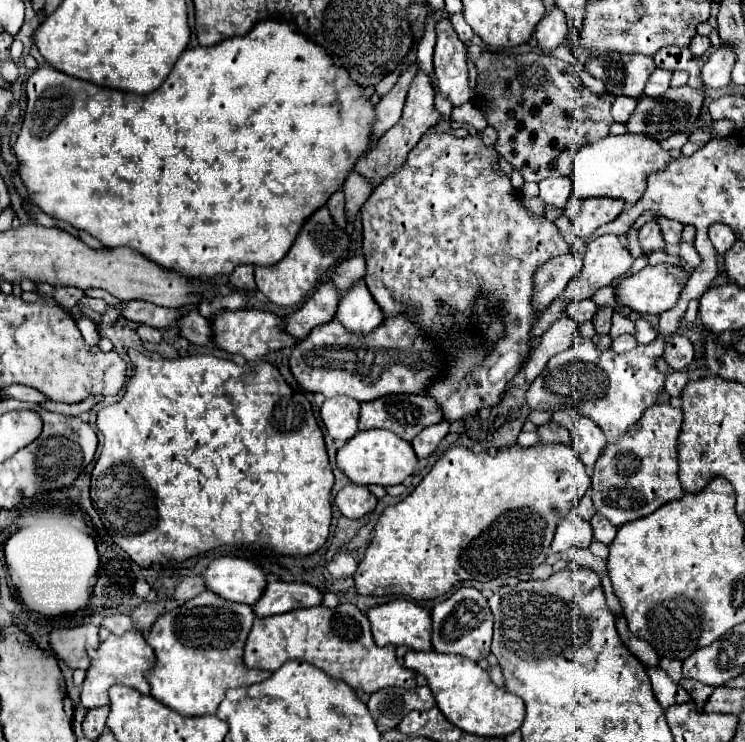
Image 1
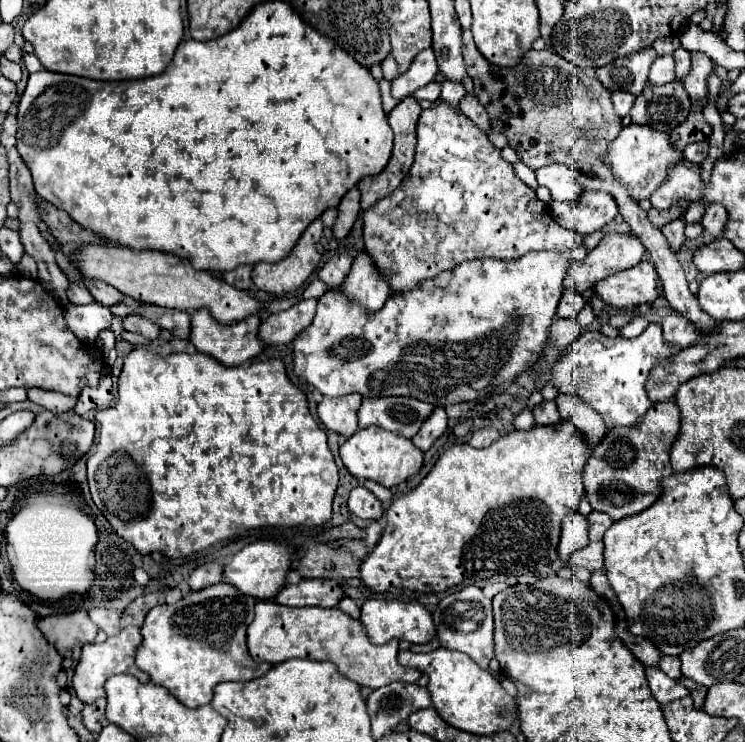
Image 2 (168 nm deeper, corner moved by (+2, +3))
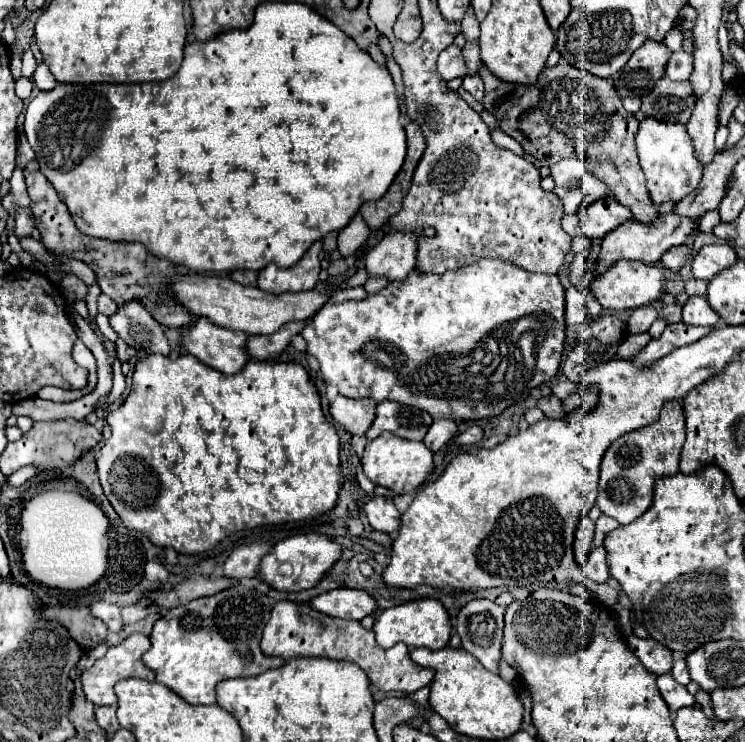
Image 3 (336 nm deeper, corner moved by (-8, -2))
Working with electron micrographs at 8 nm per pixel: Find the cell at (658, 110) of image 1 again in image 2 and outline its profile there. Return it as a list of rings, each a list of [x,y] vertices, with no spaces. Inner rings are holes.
[[[680,81],[660,85],[660,87],[658,85],[646,85],[646,89],[636,97],[636,101],[634,101],[632,109],[630,109],[632,123],[650,125],[650,127],[660,129],[660,131],[676,129],[682,121],[686,121],[688,113],[690,113],[690,99],[686,99],[686,91],[684,91]]]

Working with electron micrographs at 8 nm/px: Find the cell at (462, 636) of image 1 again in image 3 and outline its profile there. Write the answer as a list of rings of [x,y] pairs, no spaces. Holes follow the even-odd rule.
[[[476,598],[460,608],[456,616],[456,632],[462,640],[462,648],[476,656],[480,664],[498,672],[502,628],[504,628],[504,608],[492,600]]]

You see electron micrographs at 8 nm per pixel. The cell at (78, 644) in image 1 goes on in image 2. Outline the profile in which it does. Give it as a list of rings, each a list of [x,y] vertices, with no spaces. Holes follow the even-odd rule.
[[[84,609],[44,617],[38,621],[38,627],[66,659],[78,659],[82,645],[92,643],[98,633],[98,627],[90,621]]]

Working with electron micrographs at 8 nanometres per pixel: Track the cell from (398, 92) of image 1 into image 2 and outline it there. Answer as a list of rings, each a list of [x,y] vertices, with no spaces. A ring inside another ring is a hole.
[[[424,49],[412,61],[412,67],[404,75],[400,75],[392,81],[392,95],[396,99],[404,99],[406,95],[412,95],[416,89],[434,81],[436,73],[438,73],[436,53],[434,53],[434,49]]]

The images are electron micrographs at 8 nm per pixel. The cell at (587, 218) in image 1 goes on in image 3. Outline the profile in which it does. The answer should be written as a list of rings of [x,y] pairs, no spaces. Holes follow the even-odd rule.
[[[606,196],[604,200],[596,200],[596,204],[586,206],[582,212],[582,232],[588,238],[604,238],[630,218],[632,212],[628,212],[628,208]]]

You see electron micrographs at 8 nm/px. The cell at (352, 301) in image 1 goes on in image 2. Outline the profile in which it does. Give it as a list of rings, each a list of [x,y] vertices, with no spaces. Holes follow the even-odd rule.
[[[360,253],[344,281],[344,295],[368,311],[378,311],[390,297],[390,285],[368,253]]]

